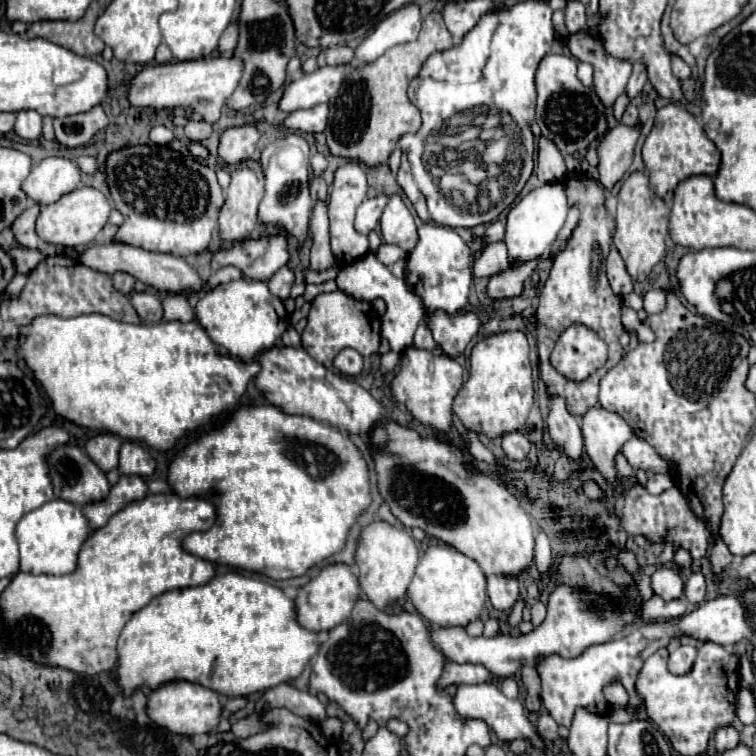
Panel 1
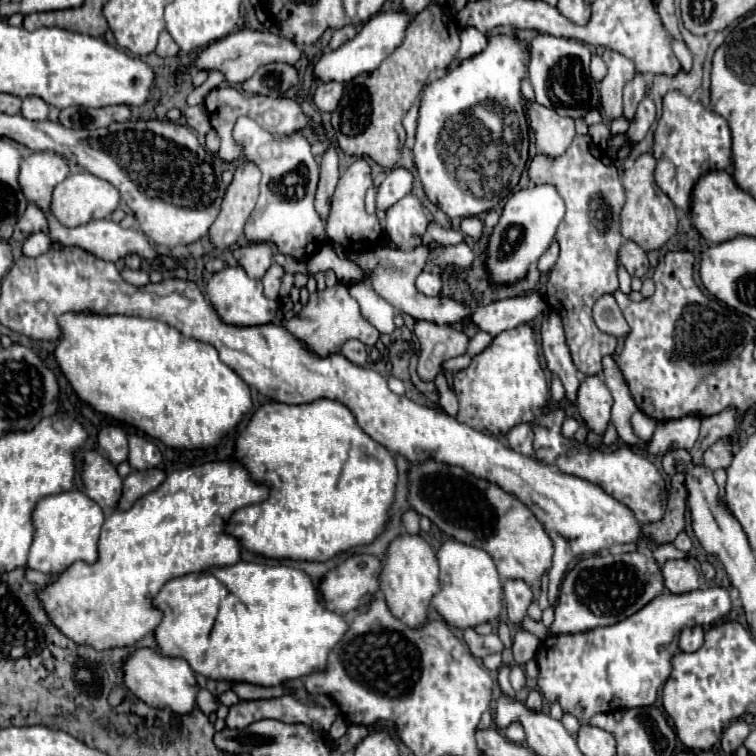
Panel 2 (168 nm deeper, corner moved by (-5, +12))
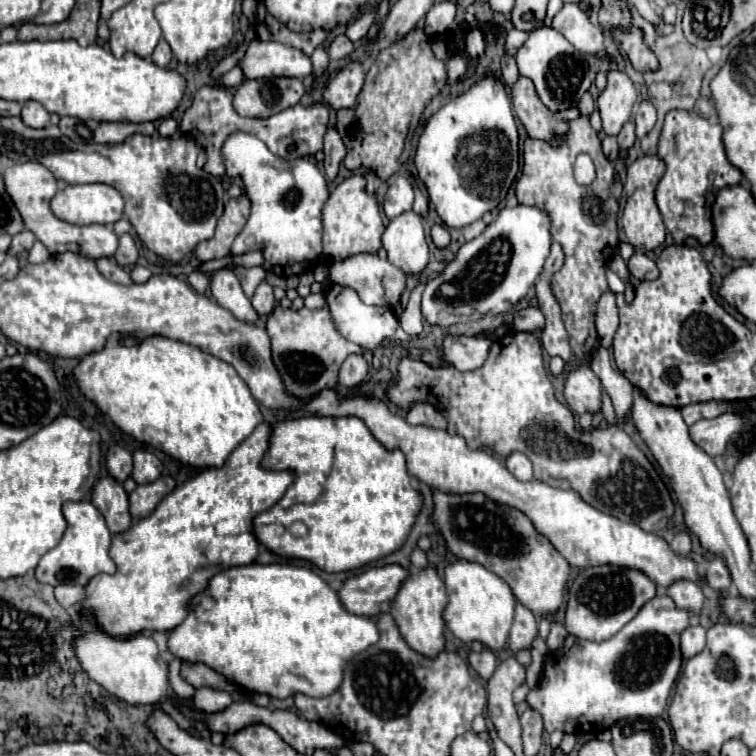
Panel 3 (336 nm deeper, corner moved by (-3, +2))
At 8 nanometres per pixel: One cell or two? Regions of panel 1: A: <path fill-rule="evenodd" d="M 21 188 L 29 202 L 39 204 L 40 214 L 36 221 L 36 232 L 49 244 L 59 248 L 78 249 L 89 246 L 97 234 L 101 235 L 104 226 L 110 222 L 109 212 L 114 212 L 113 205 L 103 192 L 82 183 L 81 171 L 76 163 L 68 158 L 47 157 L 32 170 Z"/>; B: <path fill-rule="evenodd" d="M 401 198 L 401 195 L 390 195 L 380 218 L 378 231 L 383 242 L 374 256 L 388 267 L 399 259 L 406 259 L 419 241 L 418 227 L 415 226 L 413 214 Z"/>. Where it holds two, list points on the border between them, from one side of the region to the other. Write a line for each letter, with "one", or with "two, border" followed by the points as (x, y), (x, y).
A: two, border (82, 184), (64, 193), (55, 201), (40, 207)
B: two, border (383, 241), (396, 244), (407, 254)

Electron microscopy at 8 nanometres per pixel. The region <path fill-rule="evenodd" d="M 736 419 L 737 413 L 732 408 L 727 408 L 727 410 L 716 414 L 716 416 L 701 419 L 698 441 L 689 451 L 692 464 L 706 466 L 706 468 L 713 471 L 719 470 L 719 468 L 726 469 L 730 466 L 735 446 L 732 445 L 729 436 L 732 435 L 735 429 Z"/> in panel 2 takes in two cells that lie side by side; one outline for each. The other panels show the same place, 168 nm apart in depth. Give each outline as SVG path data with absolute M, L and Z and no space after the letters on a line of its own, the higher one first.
M727 408L716 416L701 419L698 441L689 451L692 464L703 465L704 452L721 438L732 435L736 419L737 413L732 408Z
M730 437L721 438L704 452L703 466L713 471L728 468L733 460L734 450L735 446L732 445Z

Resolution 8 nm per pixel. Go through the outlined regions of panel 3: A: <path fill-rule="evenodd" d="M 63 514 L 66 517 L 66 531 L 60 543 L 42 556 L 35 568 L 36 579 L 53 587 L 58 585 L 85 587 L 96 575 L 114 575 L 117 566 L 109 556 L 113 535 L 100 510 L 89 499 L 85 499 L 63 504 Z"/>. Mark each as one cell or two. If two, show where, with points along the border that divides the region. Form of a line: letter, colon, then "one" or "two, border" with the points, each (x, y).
A: one

